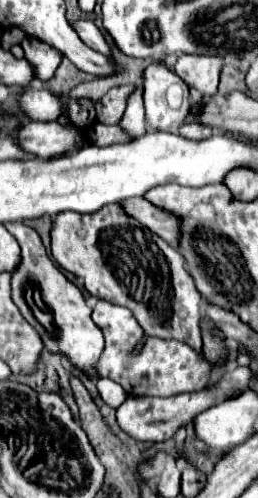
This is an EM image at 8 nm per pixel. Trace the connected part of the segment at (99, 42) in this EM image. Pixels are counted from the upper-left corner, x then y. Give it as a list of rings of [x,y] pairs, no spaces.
[[[77,20],[77,22],[73,22],[71,26],[73,26],[73,30],[79,34],[79,38],[81,38],[89,48],[93,48],[93,50],[97,50],[97,52],[111,54],[109,46],[107,46],[107,42],[105,42],[105,38],[103,38],[103,34],[101,34],[101,30],[93,24],[93,20]]]

